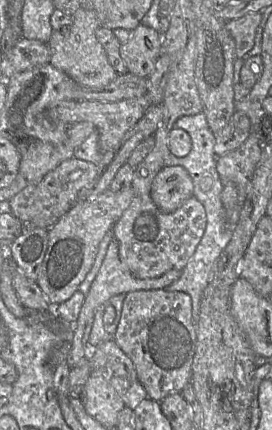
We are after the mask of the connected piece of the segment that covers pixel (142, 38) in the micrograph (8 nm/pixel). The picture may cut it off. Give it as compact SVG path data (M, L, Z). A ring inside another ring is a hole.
M143 24L130 31L129 38L120 45L120 56L127 71L148 77L161 53L162 41L162 34Z

